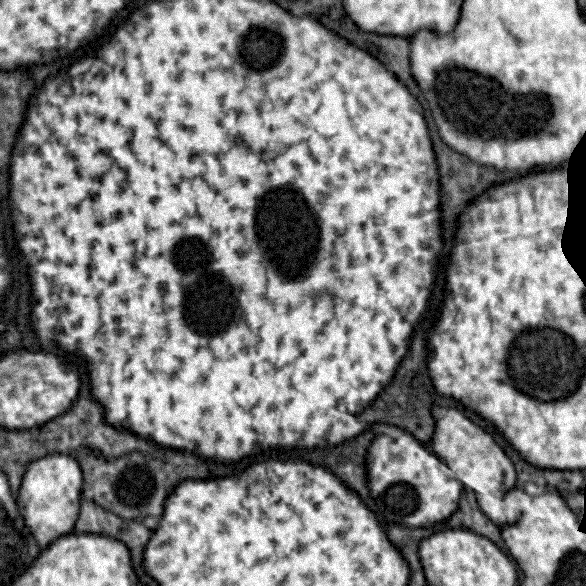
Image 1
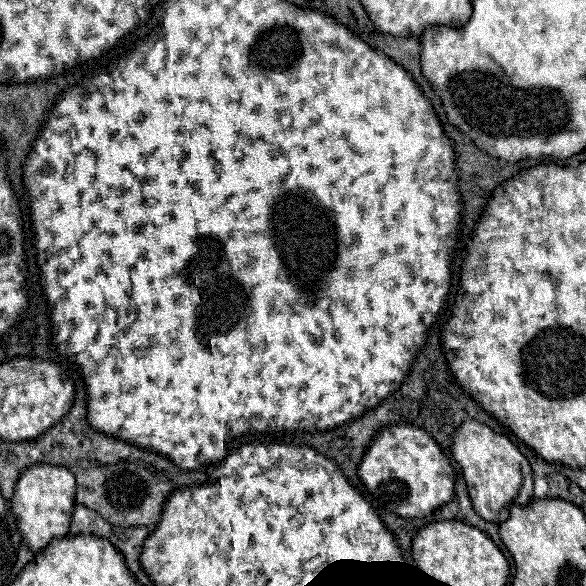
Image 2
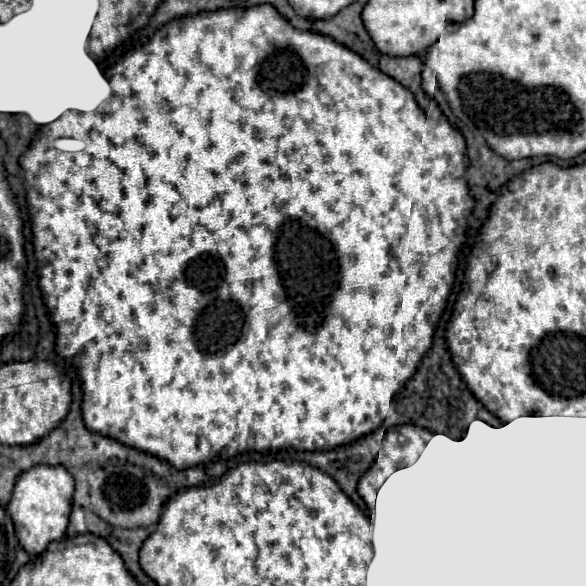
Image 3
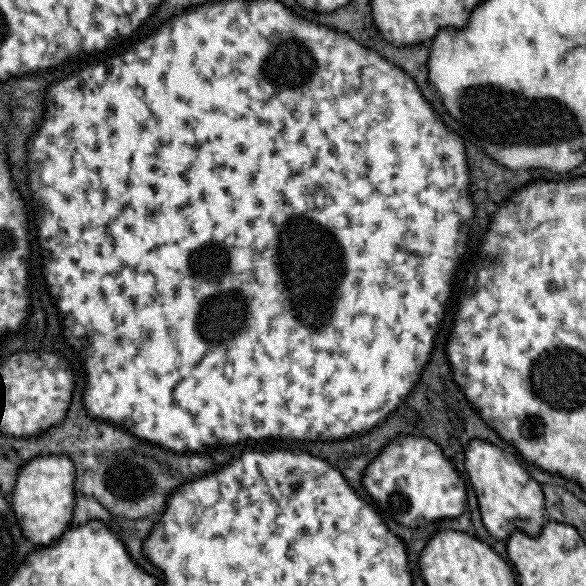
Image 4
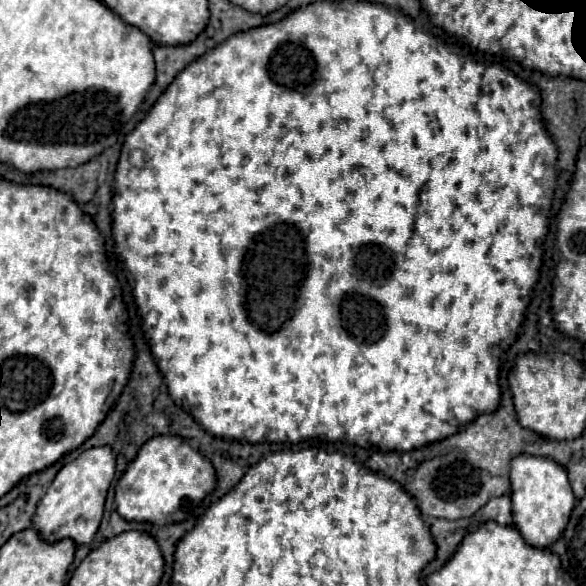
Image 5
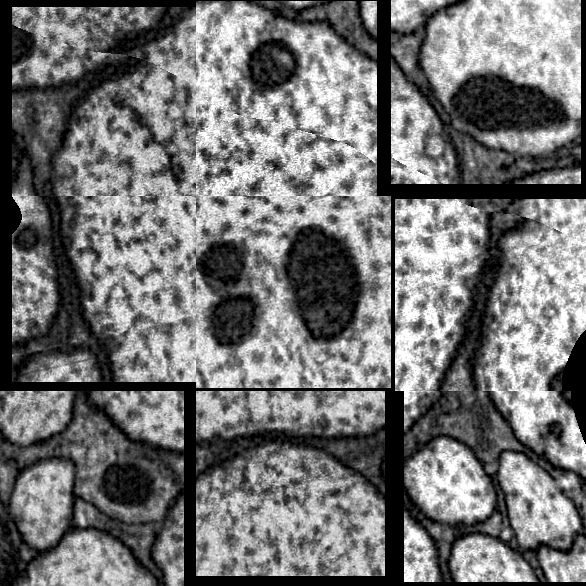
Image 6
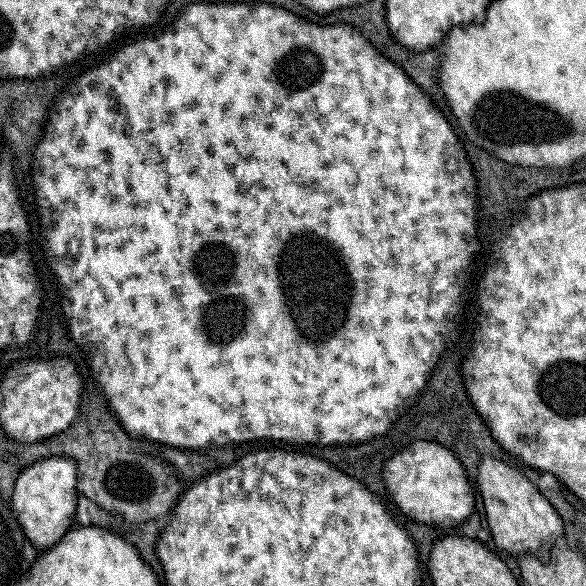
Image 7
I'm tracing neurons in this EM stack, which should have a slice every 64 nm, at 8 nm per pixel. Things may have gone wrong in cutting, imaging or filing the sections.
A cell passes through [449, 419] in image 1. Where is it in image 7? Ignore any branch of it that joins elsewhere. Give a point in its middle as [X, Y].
[523, 523]

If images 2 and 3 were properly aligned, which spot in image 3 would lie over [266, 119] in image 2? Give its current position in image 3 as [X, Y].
[265, 139]

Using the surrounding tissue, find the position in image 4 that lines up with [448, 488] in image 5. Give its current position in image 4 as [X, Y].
[137, 488]

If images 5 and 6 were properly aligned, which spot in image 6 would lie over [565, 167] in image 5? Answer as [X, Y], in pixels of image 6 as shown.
[41, 177]

